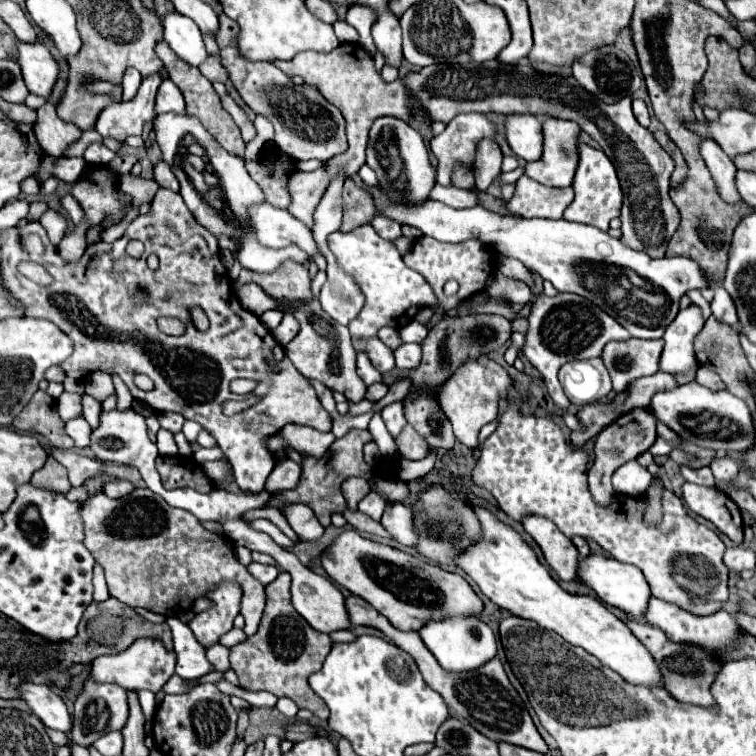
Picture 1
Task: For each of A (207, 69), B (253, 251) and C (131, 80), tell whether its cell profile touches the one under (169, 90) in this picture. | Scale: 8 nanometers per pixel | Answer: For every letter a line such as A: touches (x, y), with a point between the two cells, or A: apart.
A: apart
B: touches (170, 112)
C: apart

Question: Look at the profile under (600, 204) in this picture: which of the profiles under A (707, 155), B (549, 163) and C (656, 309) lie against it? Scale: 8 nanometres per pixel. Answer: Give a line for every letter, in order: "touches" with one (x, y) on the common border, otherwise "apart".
A: apart
B: touches (577, 163)
C: touches (585, 224)

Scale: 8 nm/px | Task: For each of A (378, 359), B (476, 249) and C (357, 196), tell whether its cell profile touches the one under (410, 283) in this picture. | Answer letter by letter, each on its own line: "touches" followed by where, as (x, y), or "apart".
A: touches (364, 338)
B: touches (425, 279)
C: touches (354, 228)

